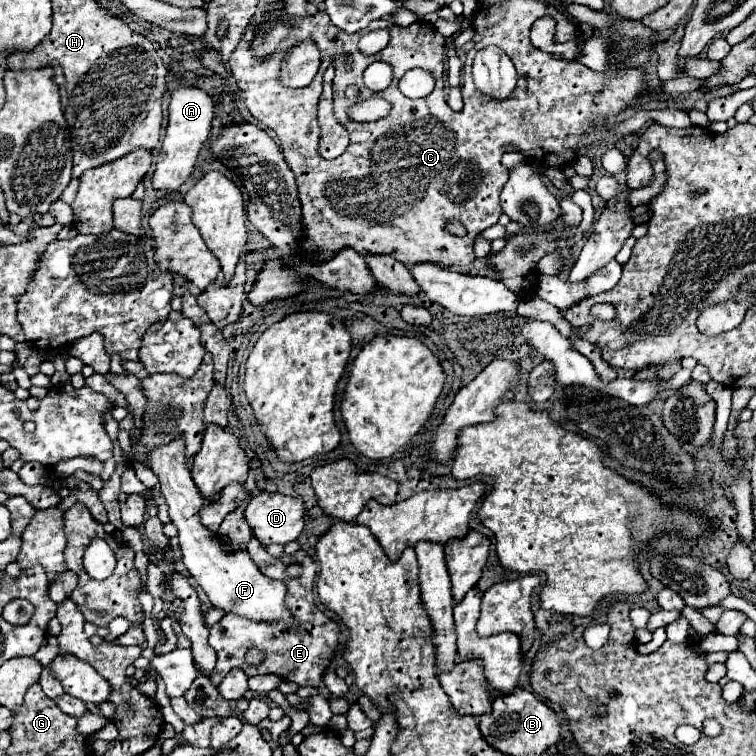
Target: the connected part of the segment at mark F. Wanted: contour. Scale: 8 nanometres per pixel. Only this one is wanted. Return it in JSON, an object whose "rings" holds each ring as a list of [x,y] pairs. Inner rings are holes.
{"rings":[[[178,438],[162,448],[156,448],[148,452],[150,468],[160,480],[162,494],[170,506],[170,518],[172,524],[178,528],[178,540],[182,548],[182,560],[188,568],[190,576],[200,584],[200,588],[206,592],[210,602],[216,608],[222,608],[224,612],[234,612],[250,620],[264,620],[264,622],[284,622],[294,624],[292,614],[284,606],[286,586],[284,582],[272,580],[258,572],[256,564],[250,560],[246,550],[238,550],[234,554],[228,554],[224,550],[224,544],[220,536],[208,536],[208,528],[200,524],[198,510],[204,504],[202,494],[198,492],[186,458],[184,458],[184,438]]]}

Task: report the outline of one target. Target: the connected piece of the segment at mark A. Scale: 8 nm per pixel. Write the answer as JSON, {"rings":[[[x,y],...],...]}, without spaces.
{"rings":[[[178,88],[172,92],[168,112],[170,112],[168,128],[166,128],[166,136],[162,140],[156,170],[152,176],[152,188],[162,192],[176,192],[188,180],[194,168],[196,156],[210,134],[210,124],[214,118],[214,102],[200,88]]]}

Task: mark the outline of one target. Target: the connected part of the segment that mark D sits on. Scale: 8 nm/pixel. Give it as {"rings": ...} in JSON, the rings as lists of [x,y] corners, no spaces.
{"rings":[[[280,492],[256,494],[246,510],[246,522],[262,546],[288,544],[296,540],[304,528],[304,502]]]}

